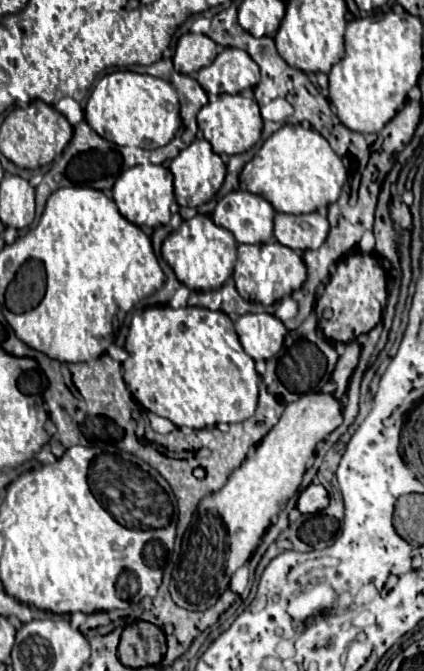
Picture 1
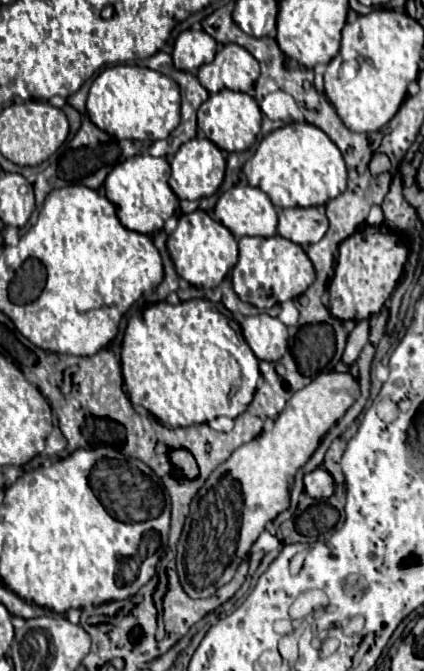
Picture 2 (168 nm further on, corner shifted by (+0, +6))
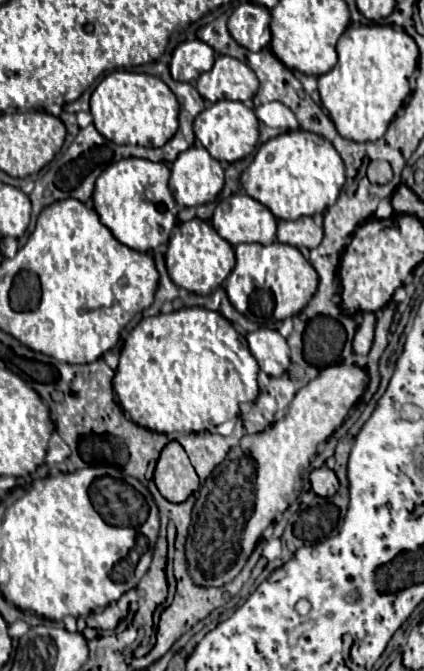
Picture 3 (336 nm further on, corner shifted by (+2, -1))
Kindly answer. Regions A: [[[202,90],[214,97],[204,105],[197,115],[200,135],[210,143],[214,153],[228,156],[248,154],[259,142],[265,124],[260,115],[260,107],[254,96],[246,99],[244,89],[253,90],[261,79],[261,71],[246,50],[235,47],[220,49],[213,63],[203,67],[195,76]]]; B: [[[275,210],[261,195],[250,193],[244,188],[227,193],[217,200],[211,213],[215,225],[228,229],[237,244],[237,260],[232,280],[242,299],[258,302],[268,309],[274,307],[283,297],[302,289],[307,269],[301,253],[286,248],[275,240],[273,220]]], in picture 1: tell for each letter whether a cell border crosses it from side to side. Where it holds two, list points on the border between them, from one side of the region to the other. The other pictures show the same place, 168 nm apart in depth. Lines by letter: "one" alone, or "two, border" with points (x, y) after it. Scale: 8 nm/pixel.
A: two, border (243, 94), (223, 92), (218, 93), (214, 97)
B: two, border (275, 240), (256, 242), (237, 244)

